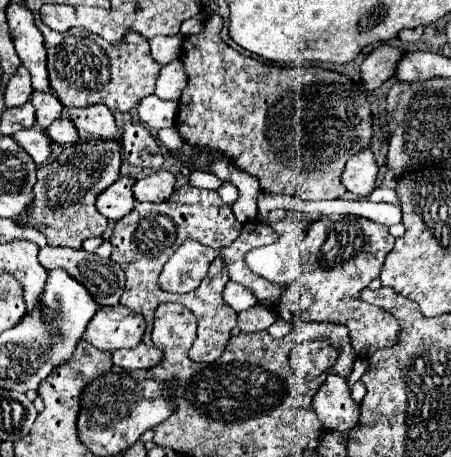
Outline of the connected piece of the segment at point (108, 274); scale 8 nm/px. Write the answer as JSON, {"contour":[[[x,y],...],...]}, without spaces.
{"contour":[[[45,246],[38,253],[38,261],[46,270],[52,268],[62,268],[66,270],[72,278],[76,278],[80,284],[88,286],[88,292],[94,296],[94,300],[100,306],[114,306],[120,302],[120,296],[124,292],[124,270],[120,264],[112,262],[110,258],[100,258],[92,252],[86,250],[74,250],[74,248],[54,248],[54,246]]]}

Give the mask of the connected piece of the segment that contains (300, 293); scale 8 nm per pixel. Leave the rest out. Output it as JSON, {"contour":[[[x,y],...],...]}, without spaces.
{"contour":[[[322,216],[312,224],[312,230],[308,230],[304,238],[304,254],[302,254],[302,272],[296,278],[296,282],[288,284],[286,294],[282,294],[280,306],[278,306],[278,316],[282,318],[294,318],[294,320],[304,320],[304,322],[314,322],[318,316],[328,316],[324,322],[340,322],[346,324],[350,330],[350,340],[352,346],[356,348],[356,354],[360,356],[372,356],[376,350],[382,348],[392,348],[398,342],[400,334],[400,324],[398,320],[388,314],[382,308],[376,308],[372,304],[366,304],[360,300],[360,290],[366,288],[374,278],[380,276],[384,258],[394,246],[394,238],[388,232],[386,226],[376,224],[366,218],[358,216]]]}

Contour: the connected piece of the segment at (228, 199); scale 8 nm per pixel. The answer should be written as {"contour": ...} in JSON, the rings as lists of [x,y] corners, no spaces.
{"contour":[[[224,182],[216,192],[220,194],[222,202],[226,202],[226,204],[234,204],[238,200],[238,188],[232,182]]]}

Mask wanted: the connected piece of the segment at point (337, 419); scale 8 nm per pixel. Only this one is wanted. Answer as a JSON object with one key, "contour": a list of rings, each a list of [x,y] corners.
{"contour":[[[328,374],[312,400],[312,408],[326,430],[350,430],[360,418],[360,406],[350,398],[346,378],[338,374]]]}

